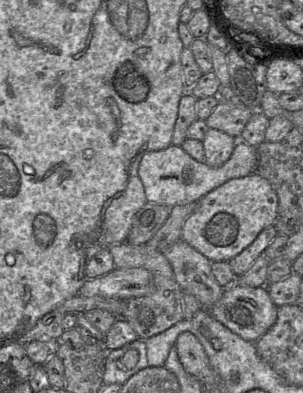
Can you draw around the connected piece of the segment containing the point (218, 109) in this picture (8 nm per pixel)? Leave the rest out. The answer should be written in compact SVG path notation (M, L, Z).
M220 101L205 120L209 128L223 131L239 139L254 111L241 103Z

